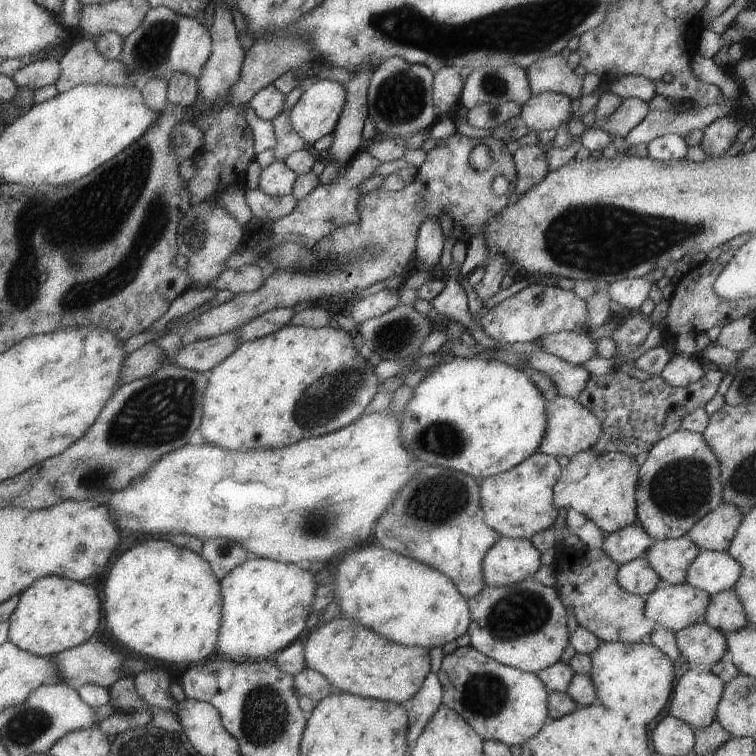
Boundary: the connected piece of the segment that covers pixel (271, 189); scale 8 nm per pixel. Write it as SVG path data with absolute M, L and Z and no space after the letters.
M276 160L262 169L257 188L271 197L292 195L298 177L284 161Z

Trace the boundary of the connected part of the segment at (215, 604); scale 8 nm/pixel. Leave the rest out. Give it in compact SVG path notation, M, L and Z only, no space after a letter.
M148 540L148 542L140 542L136 544L134 548L126 550L122 556L118 556L118 560L114 562L111 568L108 582L106 583L105 597L107 601L103 606L103 616L106 619L106 628L110 630L113 638L126 648L126 650L132 650L132 652L140 652L146 656L151 656L163 662L166 667L170 664L190 664L190 662L198 662L202 658L206 658L213 650L215 650L215 644L219 633L219 626L221 623L221 606L223 605L223 598L221 595L221 584L218 577L214 574L211 566L202 555L196 554L194 551L176 546L174 543L170 544L168 540Z

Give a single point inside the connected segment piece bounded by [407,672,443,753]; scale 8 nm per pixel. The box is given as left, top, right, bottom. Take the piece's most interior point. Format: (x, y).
(425, 702)

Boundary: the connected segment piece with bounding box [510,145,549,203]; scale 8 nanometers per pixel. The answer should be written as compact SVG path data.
M539 145L520 146L513 154L518 171L517 185L510 197L510 201L516 199L525 191L530 190L537 182L540 182L545 174L548 174L547 153Z

